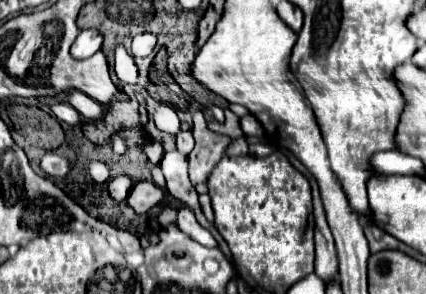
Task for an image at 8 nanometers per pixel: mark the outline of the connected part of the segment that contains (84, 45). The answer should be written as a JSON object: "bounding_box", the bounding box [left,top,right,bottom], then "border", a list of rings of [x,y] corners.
{"bounding_box":[70,30,102,60],"border":[[[82,30],[76,38],[76,42],[72,44],[70,52],[76,60],[86,60],[90,56],[94,56],[100,48],[102,48],[102,34],[98,30]]]}

